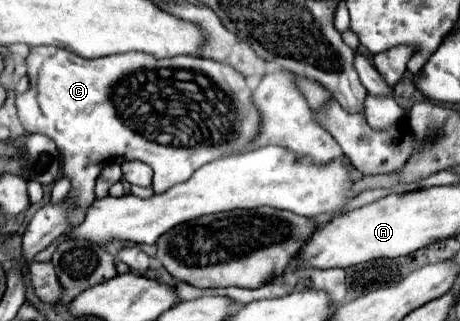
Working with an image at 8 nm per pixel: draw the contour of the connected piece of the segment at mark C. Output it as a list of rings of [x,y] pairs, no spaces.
[[[31,46],[29,56],[25,58],[25,64],[27,64],[27,76],[29,76],[31,86],[25,94],[17,96],[19,120],[21,120],[21,124],[25,126],[27,132],[51,136],[55,140],[61,156],[63,156],[63,174],[71,178],[71,196],[73,196],[73,202],[77,206],[77,212],[71,214],[71,226],[81,224],[81,220],[85,216],[85,208],[89,208],[89,204],[95,200],[95,194],[93,194],[95,180],[109,160],[117,160],[117,162],[141,160],[141,162],[149,164],[154,172],[151,187],[154,193],[161,194],[165,190],[169,190],[171,186],[175,186],[177,182],[185,182],[203,164],[207,164],[211,160],[217,160],[221,156],[229,156],[229,154],[245,148],[255,138],[257,128],[259,128],[259,114],[255,112],[255,106],[251,104],[251,90],[249,90],[245,78],[239,72],[235,72],[233,68],[223,66],[215,60],[207,60],[207,58],[199,58],[199,56],[173,56],[173,58],[157,60],[155,56],[149,56],[145,52],[123,52],[123,54],[111,54],[111,56],[87,60],[87,58],[81,58],[81,56],[71,54],[71,52],[67,52],[63,48],[57,48],[57,46]]]

